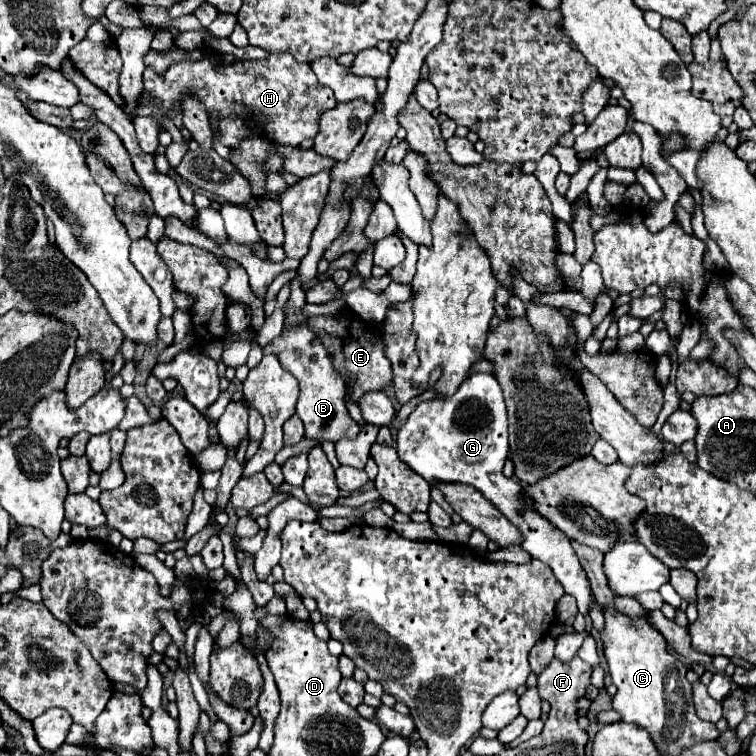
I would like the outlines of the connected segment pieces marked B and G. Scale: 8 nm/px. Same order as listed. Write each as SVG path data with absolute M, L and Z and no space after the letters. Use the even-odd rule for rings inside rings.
M299 324L291 330L281 332L279 338L269 342L265 354L277 354L283 362L283 368L289 370L299 380L299 400L297 400L297 414L305 424L305 438L315 440L317 444L323 442L337 442L339 438L357 438L359 426L349 416L345 408L345 382L333 370L331 356L321 344L321 340L307 328L307 324Z
M471 374L453 396L421 402L399 428L395 444L399 458L427 482L463 482L483 492L483 496L495 504L511 524L517 526L523 536L523 550L545 562L565 592L577 600L579 612L589 616L589 608L595 604L591 596L591 582L571 546L571 540L527 504L519 482L505 478L503 474L503 464L509 452L507 412L501 386L493 374Z

